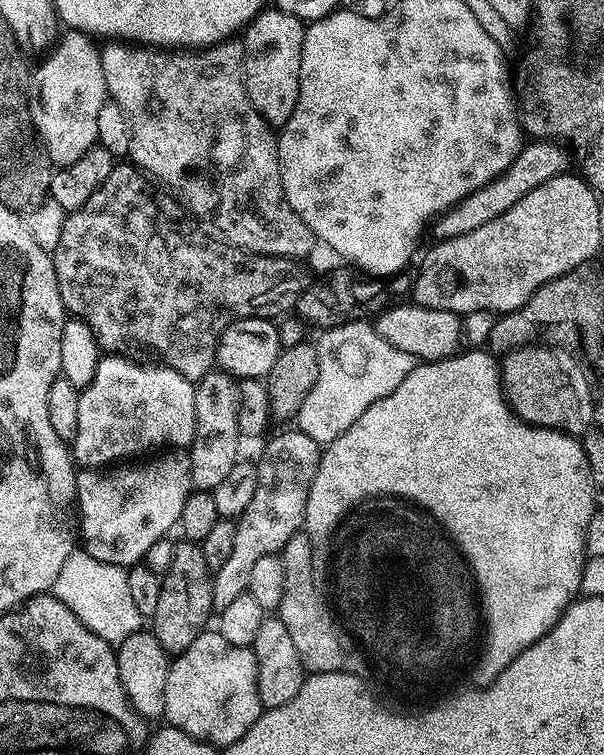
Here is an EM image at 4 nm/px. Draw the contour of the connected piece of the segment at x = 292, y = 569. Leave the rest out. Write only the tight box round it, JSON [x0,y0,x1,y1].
[278,534,344,673]

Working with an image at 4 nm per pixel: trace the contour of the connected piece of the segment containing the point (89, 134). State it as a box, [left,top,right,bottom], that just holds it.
[28,30,109,166]

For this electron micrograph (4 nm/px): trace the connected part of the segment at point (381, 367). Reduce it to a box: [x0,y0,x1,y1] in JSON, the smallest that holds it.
[294,322,418,446]

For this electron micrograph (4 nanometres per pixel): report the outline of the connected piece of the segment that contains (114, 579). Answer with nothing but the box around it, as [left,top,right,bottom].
[51,550,142,646]

